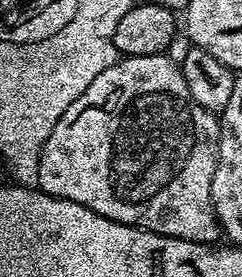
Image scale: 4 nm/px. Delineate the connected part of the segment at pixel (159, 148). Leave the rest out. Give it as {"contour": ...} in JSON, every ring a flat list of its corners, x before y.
{"contour":[[170,55,161,56,125,56,116,60,109,70,101,70,93,82,89,82,89,90,77,98,61,114,57,126,53,126,53,134,45,142,45,146,39,155,39,183,38,187,51,196,65,198,93,210,110,220,116,220,122,224,131,224,134,228,143,228,146,232,156,232,162,236,181,238,198,244,214,244,220,239,221,229,219,220,215,217,215,207,211,197,213,186,213,174,219,157,219,121,216,113,205,110,189,94,189,86,185,86,182,67,170,60]]}

